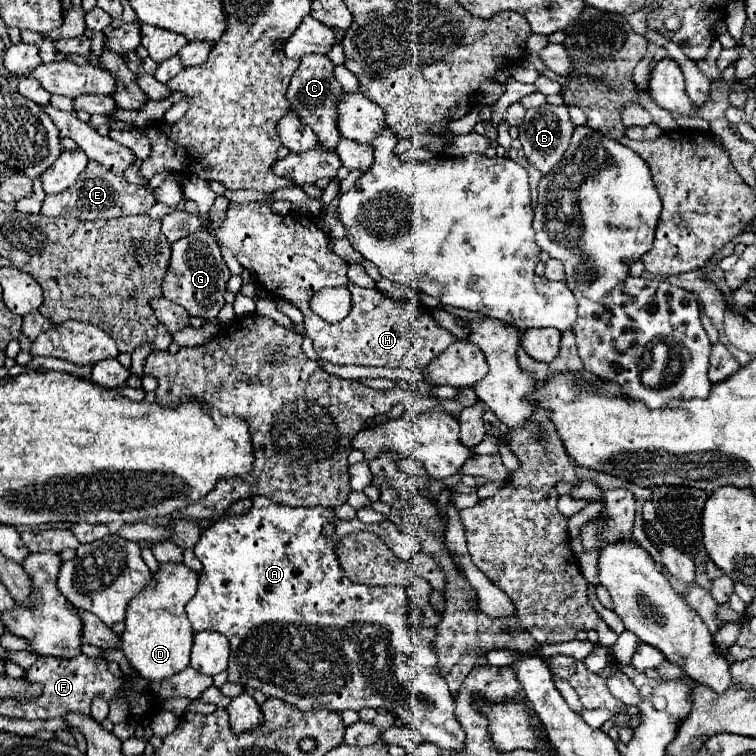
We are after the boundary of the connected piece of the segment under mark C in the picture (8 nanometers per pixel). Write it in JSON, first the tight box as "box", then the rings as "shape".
{"box":[287,55,343,151],"shape":[[[305,55],[301,57],[301,63],[293,73],[287,89],[287,101],[293,113],[297,113],[297,117],[315,131],[319,145],[327,151],[335,151],[337,143],[341,141],[341,133],[337,127],[337,105],[341,101],[343,89],[335,79],[333,69],[335,65],[327,55]]]}

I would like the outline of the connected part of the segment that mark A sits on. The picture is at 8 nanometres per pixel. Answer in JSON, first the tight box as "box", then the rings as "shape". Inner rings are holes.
{"box":[187,495,463,749],"shape":[[[253,495],[251,497],[251,509],[243,515],[227,515],[219,521],[213,521],[213,525],[201,529],[201,537],[195,543],[193,551],[197,555],[197,559],[203,563],[203,571],[199,573],[199,589],[195,593],[195,597],[187,603],[187,617],[193,625],[193,631],[219,631],[223,633],[229,643],[231,643],[231,657],[229,657],[229,681],[231,683],[239,683],[243,687],[255,687],[261,689],[267,697],[277,697],[283,699],[285,703],[295,705],[301,711],[309,711],[309,709],[329,709],[335,713],[353,709],[353,711],[361,711],[365,707],[371,709],[379,709],[385,713],[391,713],[399,723],[409,725],[413,729],[417,729],[425,741],[441,747],[441,749],[463,749],[463,731],[461,725],[457,723],[455,715],[453,715],[453,695],[449,693],[449,687],[443,679],[443,675],[439,673],[437,667],[437,653],[433,651],[431,643],[419,639],[413,633],[413,625],[411,625],[411,605],[405,593],[405,587],[369,587],[369,585],[361,585],[361,583],[351,583],[337,559],[337,543],[351,533],[359,533],[359,531],[371,531],[375,533],[391,551],[393,555],[397,555],[397,559],[401,561],[409,561],[415,553],[419,553],[419,541],[413,535],[407,535],[403,531],[399,531],[399,527],[395,523],[375,523],[375,525],[365,525],[359,519],[351,519],[351,521],[341,521],[335,523],[335,533],[333,535],[325,535],[323,527],[327,523],[333,523],[333,511],[327,507],[287,507],[287,505],[277,505],[273,501],[269,501],[267,497],[261,495]]]}

